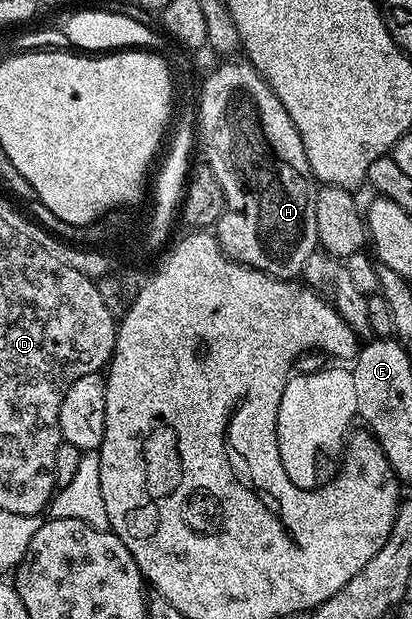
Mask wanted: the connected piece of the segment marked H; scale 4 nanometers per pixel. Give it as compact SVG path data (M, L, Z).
M229 57L210 73L199 91L197 108L199 151L205 155L212 173L218 178L225 194L225 209L215 224L217 244L222 253L237 263L258 267L276 279L293 281L307 265L307 257L318 250L315 233L314 180L309 173L309 162L299 129L287 117L283 101L275 97L271 85L244 57Z

